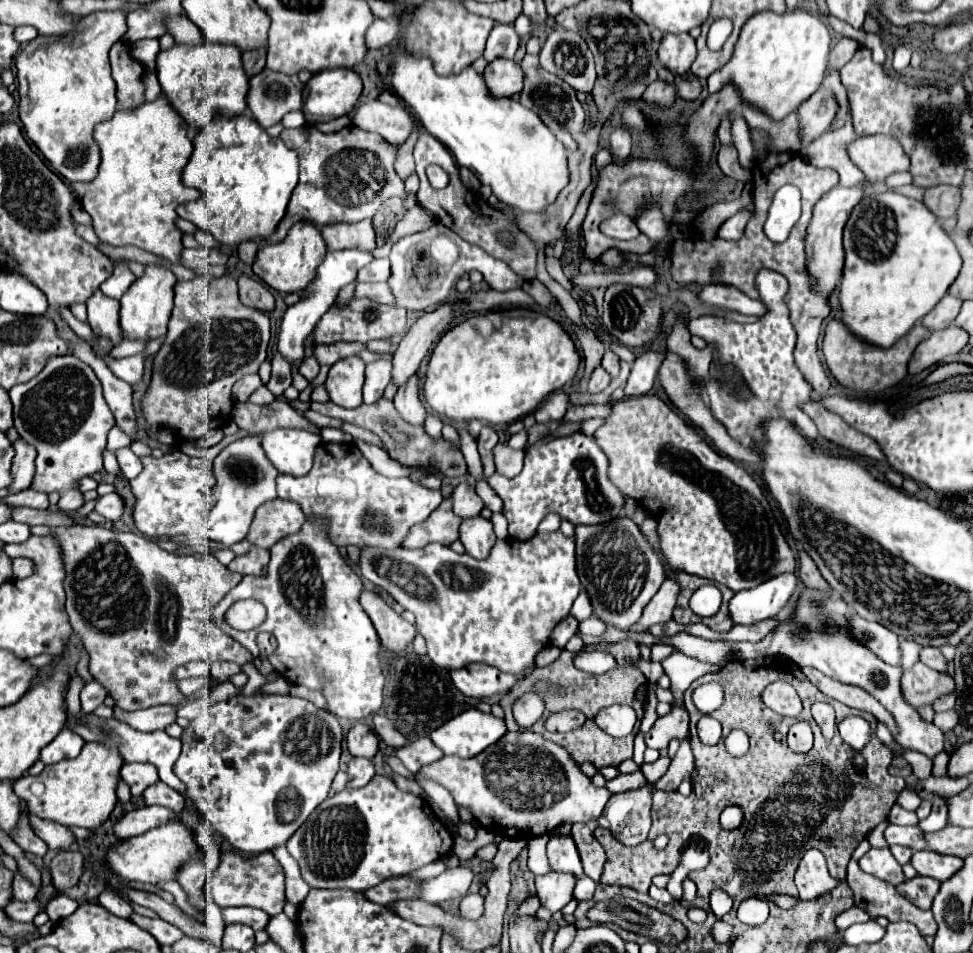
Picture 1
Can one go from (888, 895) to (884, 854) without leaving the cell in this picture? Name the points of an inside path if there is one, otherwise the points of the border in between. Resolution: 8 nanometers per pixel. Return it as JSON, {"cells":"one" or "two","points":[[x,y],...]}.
{"cells":"two","points":[[857,862],[866,874],[871,874],[873,877],[889,882],[897,887]]}

